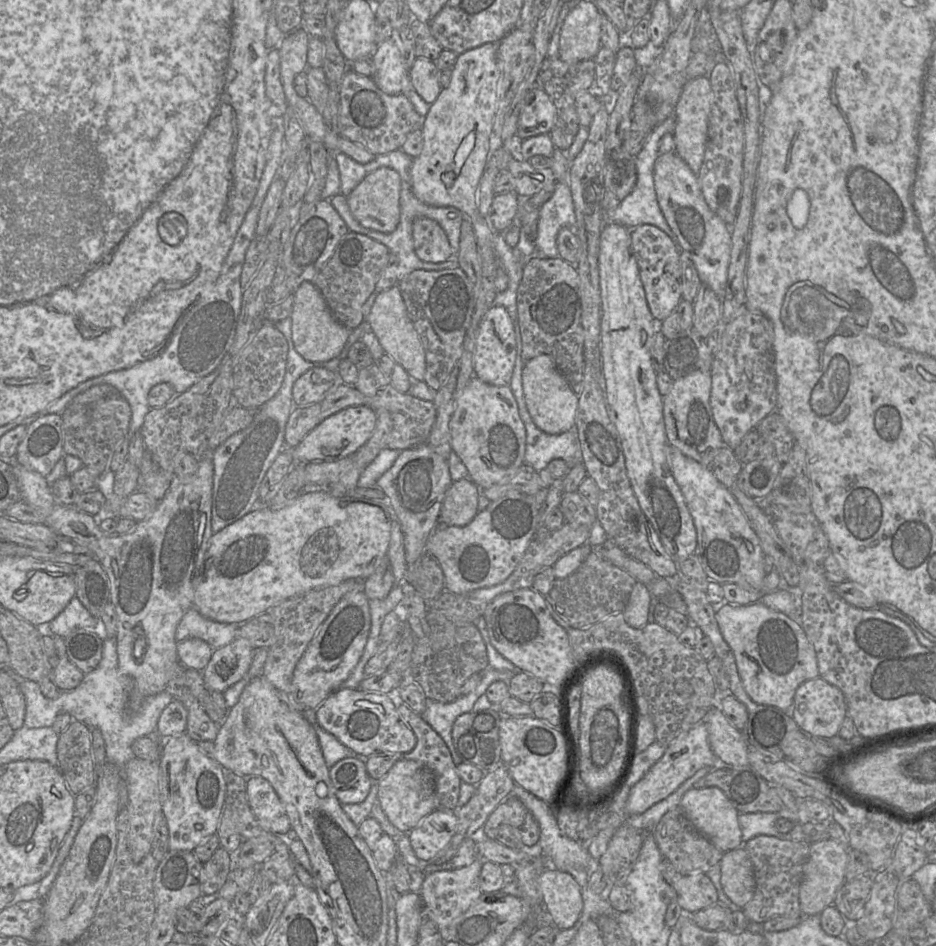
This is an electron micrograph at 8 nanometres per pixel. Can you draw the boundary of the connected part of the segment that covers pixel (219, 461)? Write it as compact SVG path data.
M290 317L275 324L288 343L286 372L280 389L270 400L256 410L254 419L248 427L230 436L212 452L214 466L212 530L214 533L241 519L260 505L260 484L280 451L286 446L284 439L285 428L295 407L292 397L292 387L295 381L303 373L315 366L337 372L341 360L346 358L350 347L360 340L364 333L370 330L369 323L365 319L357 328L350 331L347 342L337 357L323 362L310 362L296 351L292 340L291 325Z

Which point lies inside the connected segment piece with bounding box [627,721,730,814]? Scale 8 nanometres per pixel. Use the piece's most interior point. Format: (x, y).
(690, 751)

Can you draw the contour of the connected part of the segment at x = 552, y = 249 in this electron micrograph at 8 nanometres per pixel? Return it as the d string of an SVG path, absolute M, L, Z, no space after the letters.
M557 181L552 196L540 208L537 237L534 241L536 249L541 250L545 257L556 258L559 257L557 248L557 235L560 229L564 227L573 227L576 222L576 215L572 193L567 181Z

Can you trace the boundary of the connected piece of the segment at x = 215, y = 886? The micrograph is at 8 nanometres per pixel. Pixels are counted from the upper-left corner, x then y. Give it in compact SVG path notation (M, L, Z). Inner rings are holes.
M219 847L211 858L203 863L201 871L201 892L210 895L218 892L225 884L230 872L232 855Z

